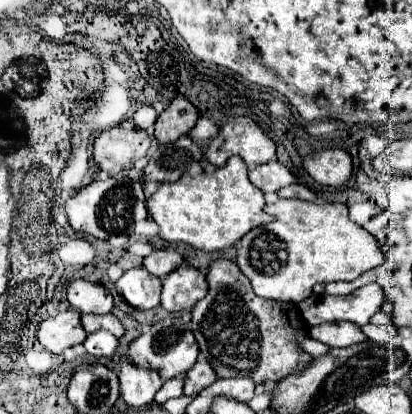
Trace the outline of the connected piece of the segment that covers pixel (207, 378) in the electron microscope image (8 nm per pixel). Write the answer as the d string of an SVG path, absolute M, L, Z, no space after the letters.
M198 359L196 365L186 373L184 379L184 395L198 395L202 389L212 385L218 377L214 377L214 369L206 363L206 359Z

